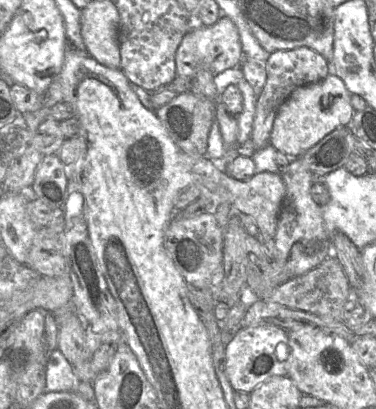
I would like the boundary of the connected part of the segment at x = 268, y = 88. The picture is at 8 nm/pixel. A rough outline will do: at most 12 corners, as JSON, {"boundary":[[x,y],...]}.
{"boundary":[[309,47],[276,50],[250,136],[270,143],[281,105],[295,89],[325,79],[329,62]]}

